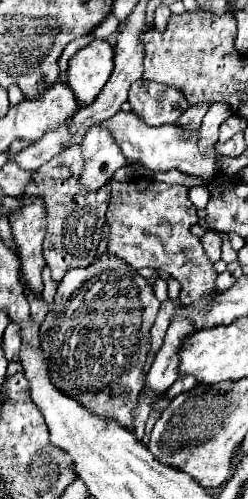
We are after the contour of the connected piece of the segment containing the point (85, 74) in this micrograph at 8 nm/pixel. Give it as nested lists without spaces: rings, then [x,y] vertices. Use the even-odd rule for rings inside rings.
[[[94,39],[90,45],[80,49],[68,67],[68,85],[82,107],[90,105],[102,91],[114,69],[114,49],[104,39]]]

